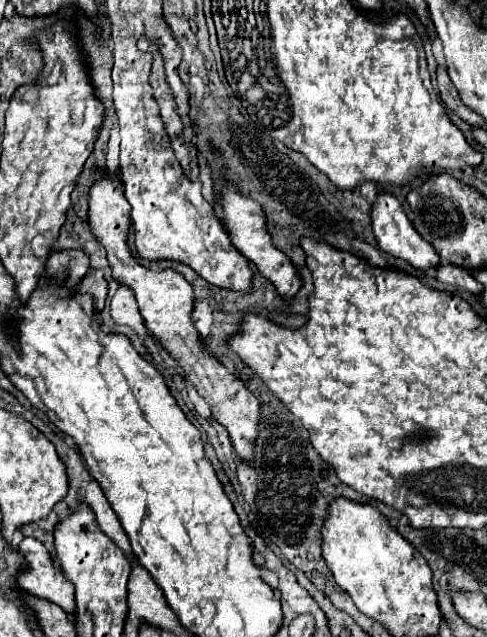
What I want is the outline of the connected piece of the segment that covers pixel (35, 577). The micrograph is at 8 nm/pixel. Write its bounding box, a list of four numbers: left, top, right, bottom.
[18,538,76,616]

